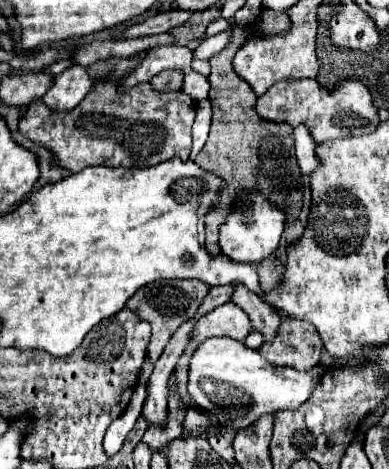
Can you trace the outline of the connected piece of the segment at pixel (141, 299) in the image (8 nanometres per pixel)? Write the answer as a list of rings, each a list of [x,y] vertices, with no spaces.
[[[157,280],[157,282],[151,282],[151,284],[139,288],[127,300],[127,308],[131,312],[135,312],[141,320],[149,322],[153,328],[153,336],[151,336],[151,342],[147,348],[147,360],[155,362],[161,356],[165,344],[171,340],[171,336],[175,334],[179,324],[183,324],[183,322],[191,320],[191,316],[195,316],[203,298],[207,296],[209,288],[211,286],[207,286],[201,280]]]

